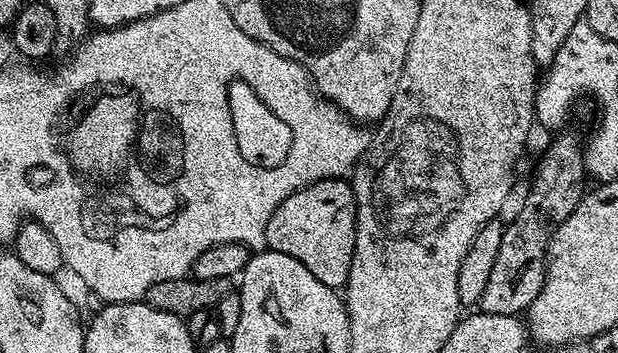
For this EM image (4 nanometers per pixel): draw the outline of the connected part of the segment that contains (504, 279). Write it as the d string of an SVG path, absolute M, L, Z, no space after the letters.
M572 135L558 136L541 157L532 185L516 218L505 224L498 259L490 270L486 291L482 291L479 308L490 315L519 316L537 298L544 286L548 245L553 231L564 222L584 194L584 154L581 142Z

